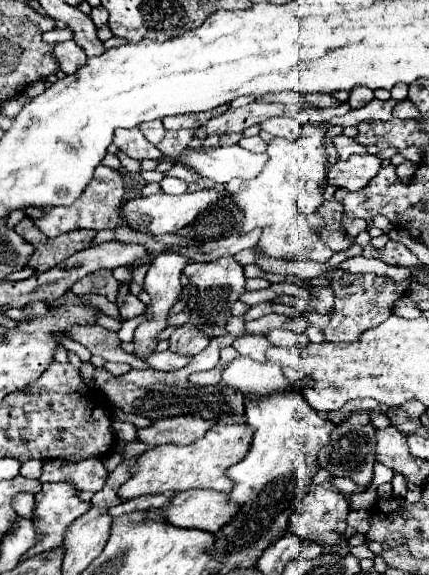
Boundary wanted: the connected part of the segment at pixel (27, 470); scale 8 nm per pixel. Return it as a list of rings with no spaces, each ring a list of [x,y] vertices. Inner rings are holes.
[[[25,461],[23,467],[21,467],[21,475],[25,477],[31,477],[31,479],[39,479],[41,477],[41,467],[43,467],[43,461]]]

